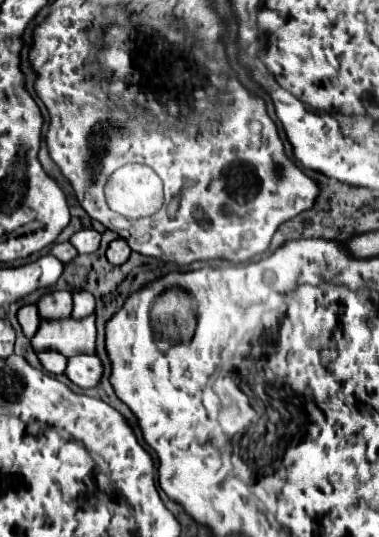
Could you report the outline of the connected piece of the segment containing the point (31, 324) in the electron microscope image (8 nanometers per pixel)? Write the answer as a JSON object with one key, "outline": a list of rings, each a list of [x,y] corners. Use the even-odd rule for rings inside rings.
{"outline":[[[24,305],[20,311],[18,311],[18,321],[22,325],[22,331],[26,337],[34,337],[38,325],[40,325],[40,315],[38,315],[38,309],[36,305]]]}

